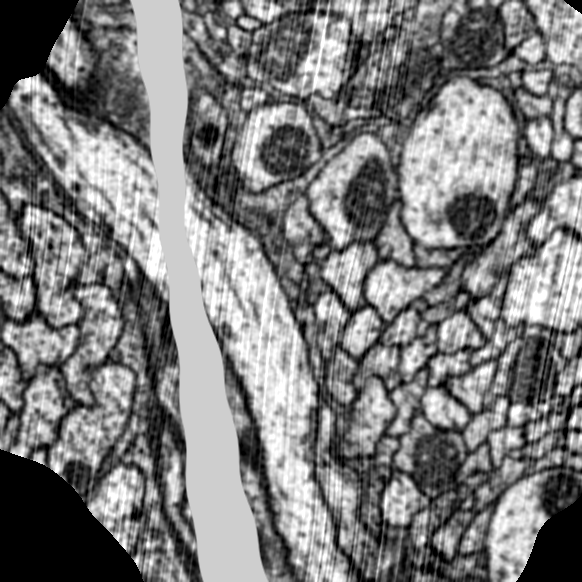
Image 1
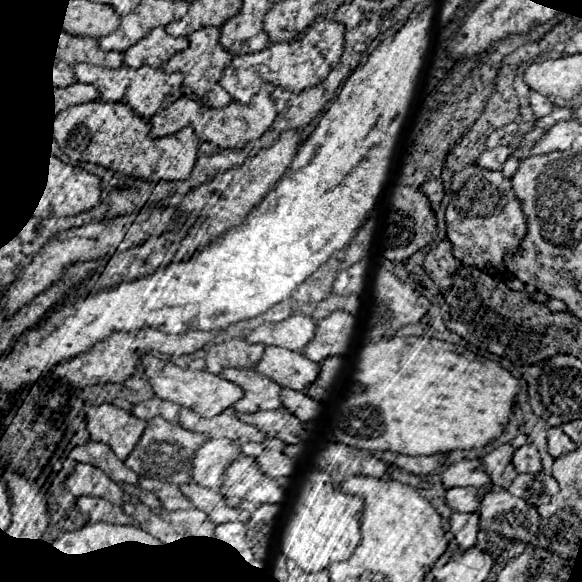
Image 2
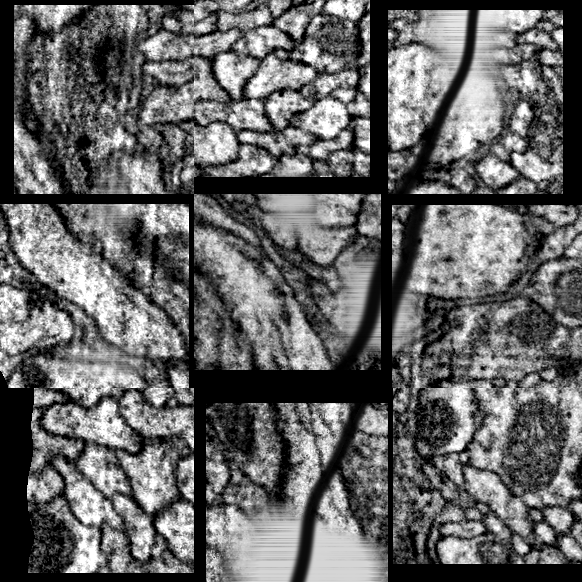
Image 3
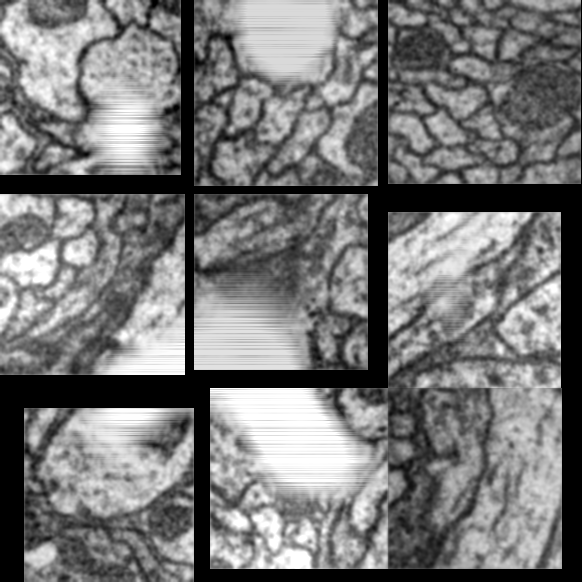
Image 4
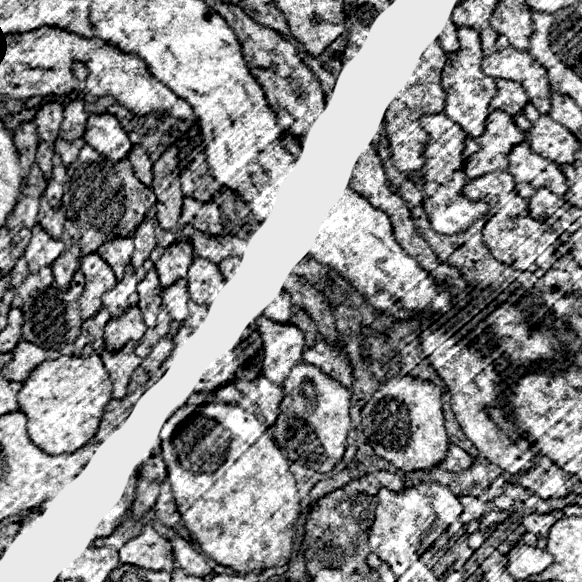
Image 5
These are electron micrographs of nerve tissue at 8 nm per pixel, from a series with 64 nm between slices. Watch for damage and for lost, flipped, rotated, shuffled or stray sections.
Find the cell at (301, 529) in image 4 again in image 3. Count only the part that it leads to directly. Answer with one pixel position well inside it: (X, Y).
(466, 529)

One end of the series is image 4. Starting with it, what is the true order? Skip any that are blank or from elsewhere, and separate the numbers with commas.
4, 5, 1, 2, 3

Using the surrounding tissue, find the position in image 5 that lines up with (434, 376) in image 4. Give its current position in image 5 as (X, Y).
(396, 148)

